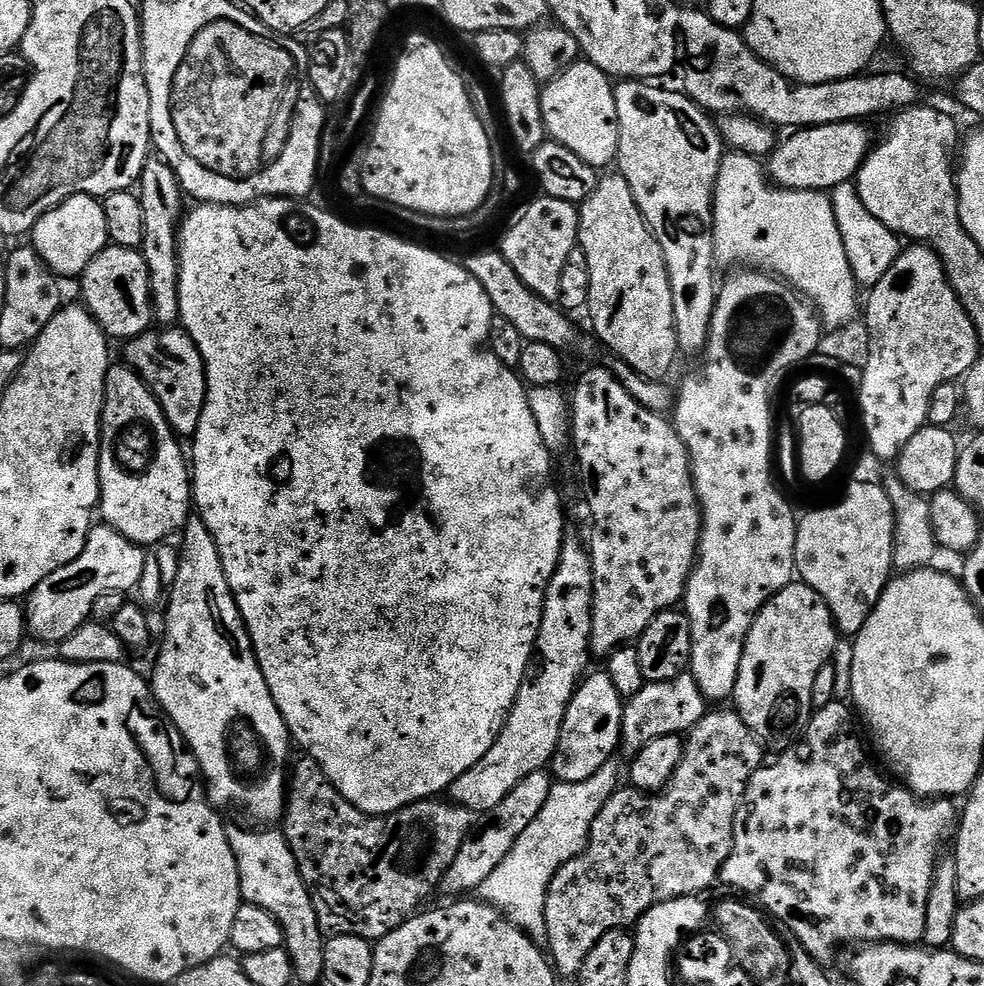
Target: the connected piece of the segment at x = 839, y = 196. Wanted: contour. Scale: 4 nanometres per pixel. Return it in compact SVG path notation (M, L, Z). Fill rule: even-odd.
M848 181L840 183L831 189L832 205L834 206L835 221L841 231L842 244L846 249L846 258L854 269L857 283L864 288L876 285L892 268L902 251L902 242L897 233L890 231L884 223L874 218L866 206L862 205L861 196L856 190L855 183Z

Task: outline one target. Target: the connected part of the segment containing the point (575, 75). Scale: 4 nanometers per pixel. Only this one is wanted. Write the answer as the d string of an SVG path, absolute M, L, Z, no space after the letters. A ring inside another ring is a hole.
M581 58L561 76L547 81L540 94L542 118L549 137L555 143L566 146L566 150L574 150L582 162L597 170L603 170L608 163L611 165L619 154L619 116L615 92L610 77L589 60Z

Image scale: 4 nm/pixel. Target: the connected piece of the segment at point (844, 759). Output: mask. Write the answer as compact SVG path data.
M833 702L815 709L802 735L795 743L788 746L793 746L793 748L785 747L783 749L785 752L773 764L771 761L754 774L754 778L748 783L744 800L736 815L732 853L730 858L726 858L720 871L720 880L723 883L726 882L730 887L737 888L738 891L745 892L748 896L753 896L757 901L752 900L773 921L781 920L796 935L797 942L804 947L803 951L821 966L828 966L832 960L832 951L839 944L857 943L856 945L867 946L891 942L905 946L916 946L923 941L926 930L926 898L930 898L930 886L936 873L938 857L941 855L941 853L939 854L940 843L943 842L944 835L948 831L951 833L958 823L958 808L952 805L955 803L951 799L936 798L929 802L927 799L917 796L915 792L911 792L903 783L893 782L887 775L884 777L872 765L872 760L868 757L868 752L864 749L859 734L856 733L858 720L853 709L847 703L845 703L846 705L840 703Z

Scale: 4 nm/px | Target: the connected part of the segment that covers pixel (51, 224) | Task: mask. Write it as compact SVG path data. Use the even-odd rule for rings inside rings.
M71 196L54 210L42 214L30 233L31 247L44 259L44 267L56 273L57 277L84 275L86 266L110 241L106 230L106 214L103 203L94 196Z

